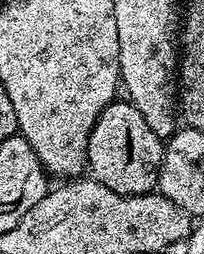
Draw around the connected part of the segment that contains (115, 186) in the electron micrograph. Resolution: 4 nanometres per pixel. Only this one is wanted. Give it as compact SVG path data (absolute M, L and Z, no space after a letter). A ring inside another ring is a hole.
M113 100L103 110L90 132L88 165L91 177L106 184L110 192L126 196L151 194L160 181L160 165L165 143L142 120L142 112L127 100ZM121 101L121 102L120 102Z

